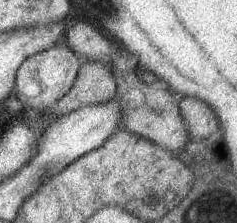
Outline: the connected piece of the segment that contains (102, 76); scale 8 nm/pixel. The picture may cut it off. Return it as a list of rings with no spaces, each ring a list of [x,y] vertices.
[[[90,60],[80,65],[68,92],[50,106],[48,111],[61,117],[79,108],[112,100],[116,94],[111,72],[110,66],[97,61]]]

